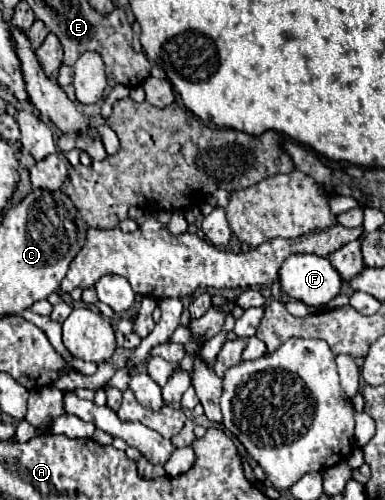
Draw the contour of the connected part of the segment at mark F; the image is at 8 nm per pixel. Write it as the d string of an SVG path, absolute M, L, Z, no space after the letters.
M293 254L279 270L281 288L307 306L325 306L341 292L341 276L323 256Z

